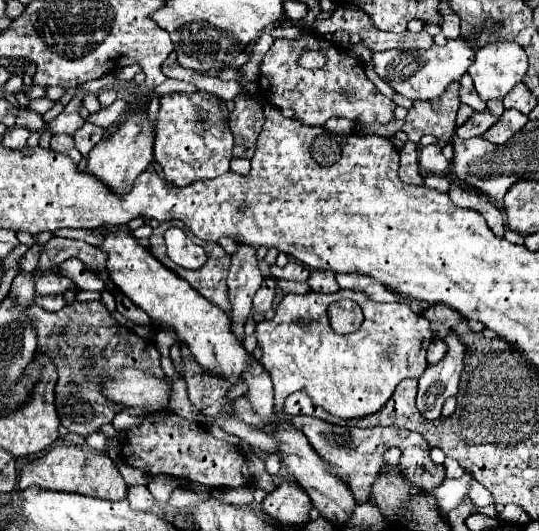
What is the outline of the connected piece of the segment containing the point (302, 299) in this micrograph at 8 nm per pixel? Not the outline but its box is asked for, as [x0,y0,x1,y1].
[255,290,433,420]

